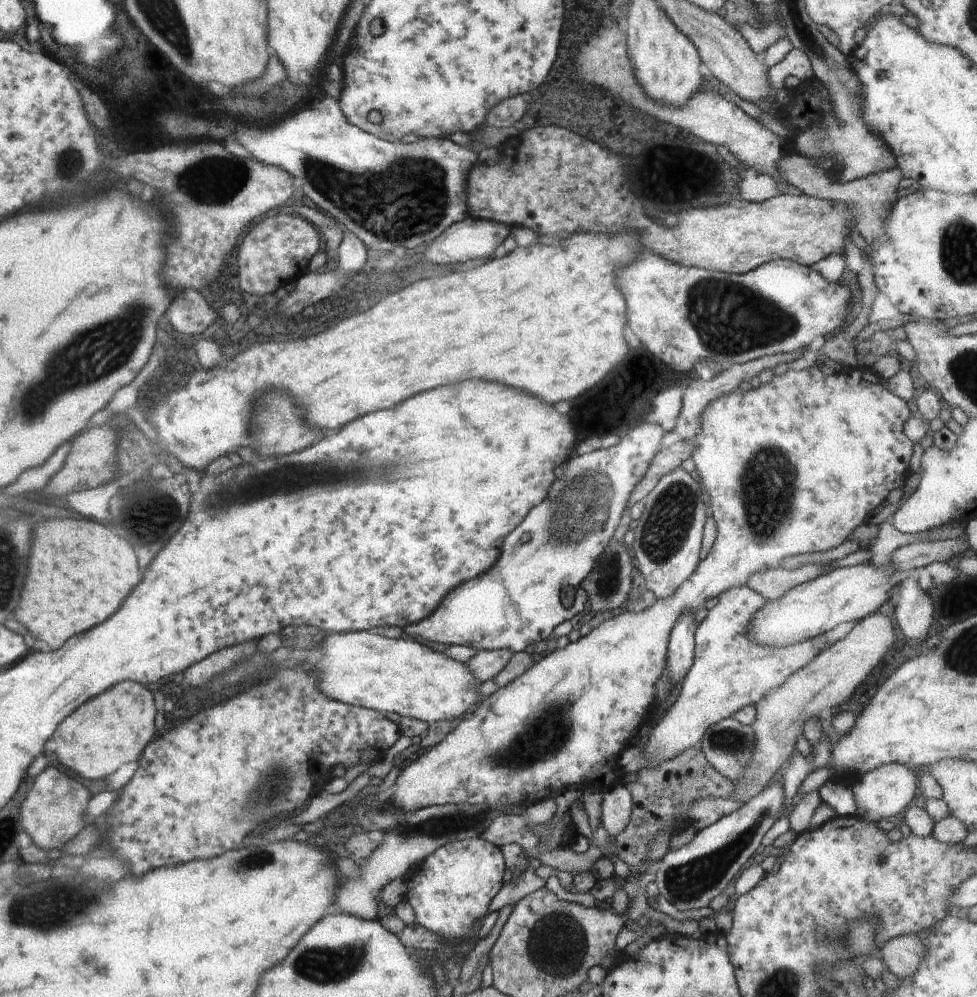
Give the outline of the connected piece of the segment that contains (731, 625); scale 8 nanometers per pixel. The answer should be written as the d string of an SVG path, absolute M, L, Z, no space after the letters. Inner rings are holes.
M747 585L729 588L720 594L718 600L695 630L693 663L681 682L678 698L647 738L644 750L649 764L646 767L656 768L660 759L669 759L698 746L709 727L731 717L741 708L757 706L765 696L780 688L791 674L812 662L828 646L823 641L821 647L816 647L814 638L783 647L763 645L749 639L748 625L755 612L768 601Z

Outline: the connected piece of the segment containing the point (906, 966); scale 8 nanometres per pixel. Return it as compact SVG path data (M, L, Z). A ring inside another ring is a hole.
M915 934L888 939L881 948L881 960L899 979L912 976L924 960L926 944Z

